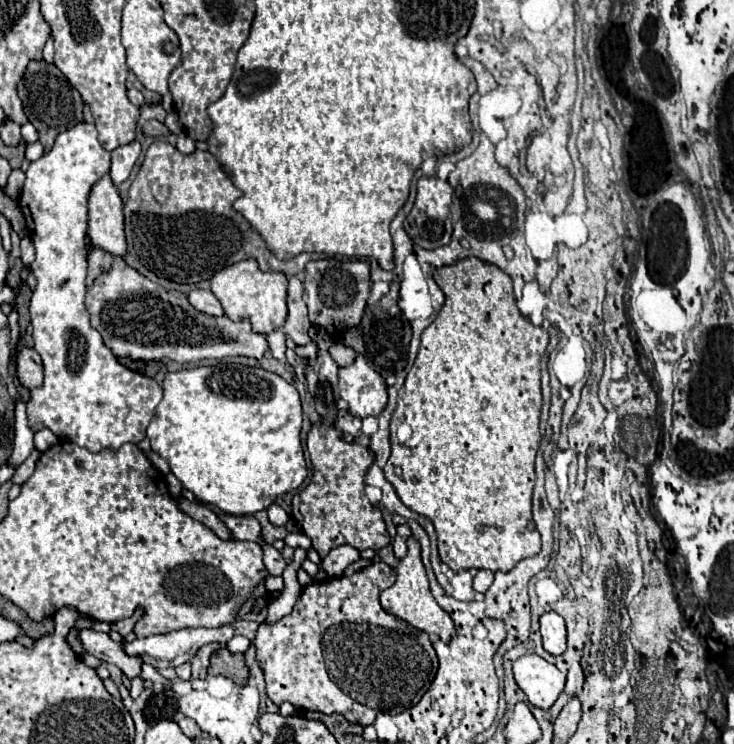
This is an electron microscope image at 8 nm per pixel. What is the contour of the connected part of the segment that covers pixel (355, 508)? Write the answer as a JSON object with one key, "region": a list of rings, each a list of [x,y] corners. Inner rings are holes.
{"region":[[[314,423],[308,433],[308,453],[312,461],[310,483],[292,497],[292,521],[304,535],[310,537],[312,547],[320,557],[328,555],[330,549],[340,545],[352,545],[358,551],[374,549],[380,551],[390,543],[382,513],[374,507],[364,493],[364,475],[374,463],[370,447],[360,443],[348,443],[334,425]]]}

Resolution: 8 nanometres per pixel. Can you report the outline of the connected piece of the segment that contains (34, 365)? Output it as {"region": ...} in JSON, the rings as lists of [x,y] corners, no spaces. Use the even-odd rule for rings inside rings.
{"region":[[[28,347],[20,349],[18,363],[16,363],[16,375],[26,389],[42,385],[42,359],[34,349],[28,349]]]}

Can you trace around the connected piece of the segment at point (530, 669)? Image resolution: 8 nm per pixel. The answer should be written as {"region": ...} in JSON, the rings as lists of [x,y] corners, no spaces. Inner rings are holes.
{"region":[[[522,655],[514,663],[514,679],[534,707],[550,709],[564,691],[566,677],[538,655]]]}

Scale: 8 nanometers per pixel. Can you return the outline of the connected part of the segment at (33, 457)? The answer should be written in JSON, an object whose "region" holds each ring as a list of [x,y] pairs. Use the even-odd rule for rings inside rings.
{"region":[[[34,449],[34,451],[30,453],[30,457],[26,459],[26,463],[23,463],[16,469],[13,477],[11,478],[13,484],[21,485],[32,476],[32,471],[34,471],[34,465],[36,465],[38,457],[40,457],[40,451],[38,451],[38,449]]]}

